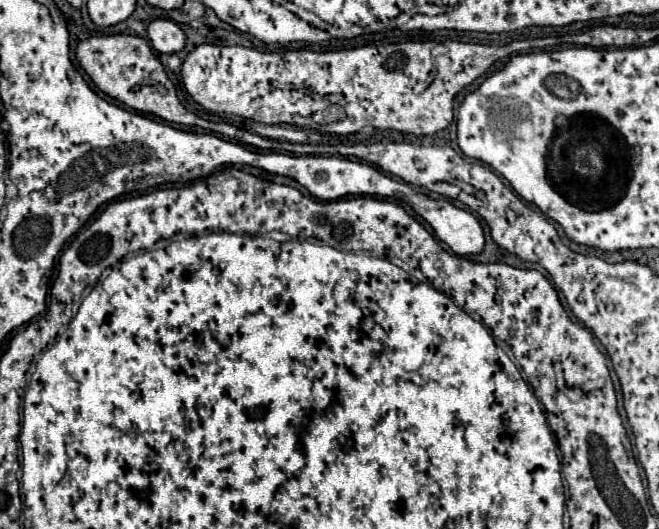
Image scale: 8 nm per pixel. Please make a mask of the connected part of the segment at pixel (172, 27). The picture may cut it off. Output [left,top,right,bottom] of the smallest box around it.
[147,19,185,55]

